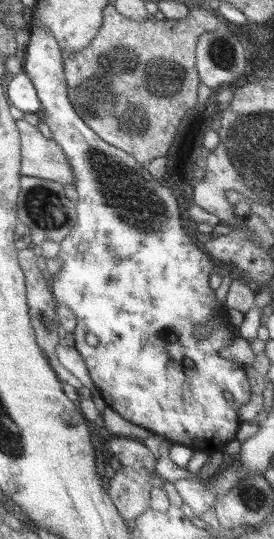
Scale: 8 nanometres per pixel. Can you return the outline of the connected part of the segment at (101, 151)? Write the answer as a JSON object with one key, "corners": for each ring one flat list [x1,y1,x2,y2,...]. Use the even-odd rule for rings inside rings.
{"corners":[[33,28,31,37,28,44,25,46,24,56,22,57,22,72,26,73,30,80,33,82,37,90,41,110,40,116,43,122,48,124,52,138,62,147,65,155,70,161,70,168,72,174,75,176,75,186,79,194,78,203,75,207,78,209,77,224,71,230,71,234,64,238,59,243,59,255,57,258,64,260,64,266,58,273,52,275,49,280,51,291,55,295,55,299,60,301,61,305,68,305,76,315,76,328,73,331,75,334,75,343,72,345,78,349,80,356,84,357,86,368,90,377,92,378,95,389,100,391,100,396,104,399,107,407,116,410,120,416,133,424,142,426,146,430,150,430,152,434,160,436,166,440,171,440,171,443,180,443,193,450,200,450,206,454,213,454,214,452,224,452,226,444,234,441,234,436,238,432,238,416,237,410,240,406,250,402,252,392,250,391,250,381,246,377,246,367,234,363,234,361,226,360,222,356,222,351,236,338,236,326,234,326,228,317,228,309,225,306,219,306,212,292,212,288,208,286,208,276,212,274,214,262,208,254,204,254,194,242,192,238,184,232,182,228,182,216,180,216,180,206,176,204,176,196,162,186,158,180,149,174,146,166,142,166,138,160,135,159,129,152,124,152,124,149,116,148,115,145,108,144,103,137,100,137,75,111,74,105,69,99,69,92,67,91,66,72,63,64,64,52,61,51,59,41,52,32,48,32,48,28],[81,242,88,242,90,247,84,253,78,251,78,244],[196,325,212,325,213,332,210,336,195,336,193,330],[86,334,95,334,98,337,99,343,97,346,90,346,85,342]]}

